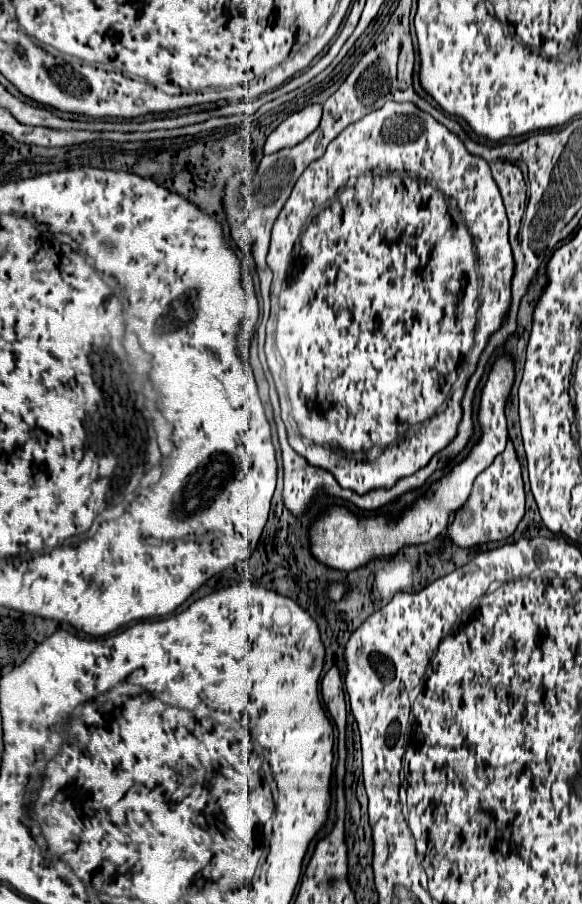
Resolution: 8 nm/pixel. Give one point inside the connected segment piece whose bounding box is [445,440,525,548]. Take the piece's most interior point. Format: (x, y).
(497, 504)

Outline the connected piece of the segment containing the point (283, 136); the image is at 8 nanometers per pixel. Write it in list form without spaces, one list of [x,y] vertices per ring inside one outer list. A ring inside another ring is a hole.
[[[313,104],[307,106],[295,114],[291,114],[285,122],[281,122],[265,140],[263,154],[273,154],[283,148],[291,148],[299,142],[303,142],[317,126],[321,120],[321,106]]]

